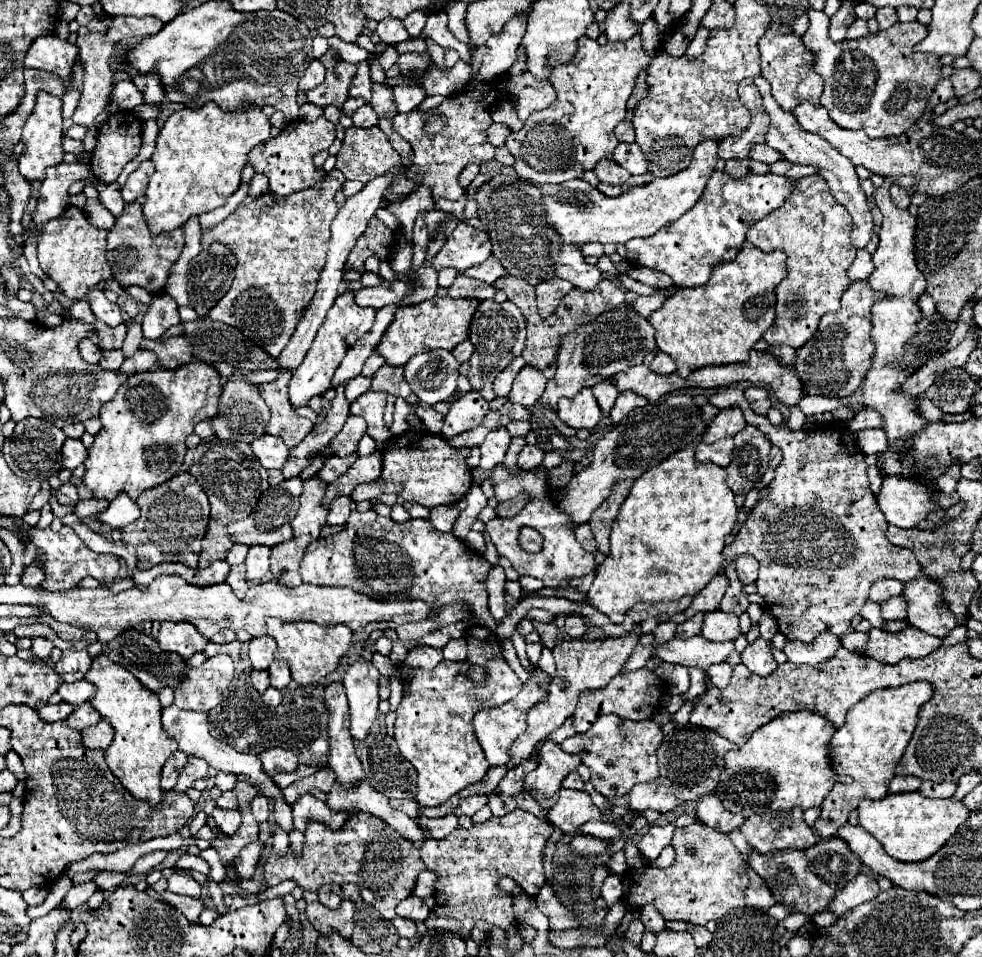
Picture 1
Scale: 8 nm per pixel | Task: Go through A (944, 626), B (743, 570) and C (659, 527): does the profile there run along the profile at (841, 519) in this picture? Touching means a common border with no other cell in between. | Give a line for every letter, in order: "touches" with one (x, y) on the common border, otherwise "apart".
A: touches (914, 578)
B: touches (752, 557)
C: touches (720, 560)

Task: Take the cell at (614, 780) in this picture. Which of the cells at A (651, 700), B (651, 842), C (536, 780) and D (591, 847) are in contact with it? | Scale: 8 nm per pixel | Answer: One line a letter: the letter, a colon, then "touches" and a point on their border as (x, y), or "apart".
A: touches (617, 716)
B: apart
C: touches (571, 753)
D: apart

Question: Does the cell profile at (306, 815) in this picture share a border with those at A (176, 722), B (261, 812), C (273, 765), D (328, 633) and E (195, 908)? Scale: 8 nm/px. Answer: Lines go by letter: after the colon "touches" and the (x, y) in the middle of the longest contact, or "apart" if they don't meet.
A: touches (291, 818)
B: apart
C: apart
D: apart
E: apart

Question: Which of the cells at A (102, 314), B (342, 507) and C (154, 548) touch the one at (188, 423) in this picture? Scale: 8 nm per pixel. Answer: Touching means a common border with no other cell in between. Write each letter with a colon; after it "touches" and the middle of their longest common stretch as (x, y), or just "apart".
A: apart
B: apart
C: touches (157, 485)

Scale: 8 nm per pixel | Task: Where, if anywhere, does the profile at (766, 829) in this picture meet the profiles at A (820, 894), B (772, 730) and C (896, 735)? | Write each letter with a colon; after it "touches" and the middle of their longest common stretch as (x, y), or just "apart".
A: touches (782, 848)
B: touches (775, 812)
C: touches (814, 832)

